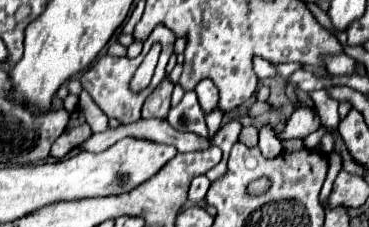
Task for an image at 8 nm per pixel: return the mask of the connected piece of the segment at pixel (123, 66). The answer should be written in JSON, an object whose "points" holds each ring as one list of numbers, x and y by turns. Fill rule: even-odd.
{"points":[[158,25,158,29,154,29,154,33,144,41,144,49,142,49,140,57,136,57,136,59,128,59,128,57,122,57,122,59,120,59,120,57,110,57,110,55,98,57,98,59,84,71,79,79,82,88,92,96,94,103,96,103,110,119,118,119,122,125,124,125,124,123,134,123,134,121,138,121,138,119,140,119,140,109,142,109,146,97,158,87,158,83,160,83,160,81,164,79,164,75,166,75,164,69,166,69,166,63,168,63,168,59,170,59,170,55,172,55,174,41,176,41,174,33,172,33,170,29],[154,43,160,43,160,45,162,45,162,53,160,53,160,59,158,59,154,77,152,77,150,85,148,85,142,93,132,93,130,87,128,87,128,83,130,83,134,71,138,69,138,65,142,63,144,55,150,51,150,47,152,47]]}

